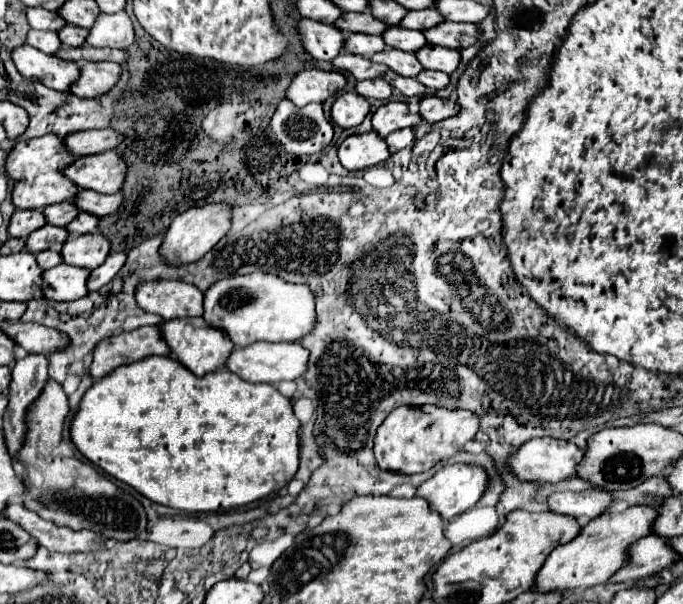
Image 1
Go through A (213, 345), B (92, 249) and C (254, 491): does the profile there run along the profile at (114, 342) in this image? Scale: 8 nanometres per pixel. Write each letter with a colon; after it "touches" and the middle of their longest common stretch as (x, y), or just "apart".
A: touches (165, 339)
B: apart
C: touches (131, 363)

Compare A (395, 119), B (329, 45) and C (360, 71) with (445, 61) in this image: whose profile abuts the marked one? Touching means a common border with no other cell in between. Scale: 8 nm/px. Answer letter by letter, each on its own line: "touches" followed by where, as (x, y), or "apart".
A: apart
B: apart
C: apart

